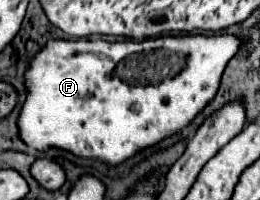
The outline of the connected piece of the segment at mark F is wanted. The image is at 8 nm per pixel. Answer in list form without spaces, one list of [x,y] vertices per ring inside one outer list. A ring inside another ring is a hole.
[[[161,36],[143,42],[123,40],[49,40],[35,52],[25,70],[27,98],[21,106],[17,128],[19,138],[45,152],[49,148],[71,152],[79,158],[99,160],[107,166],[117,166],[137,152],[151,148],[165,138],[179,134],[197,114],[215,98],[221,74],[227,62],[237,54],[239,40],[235,36]]]

